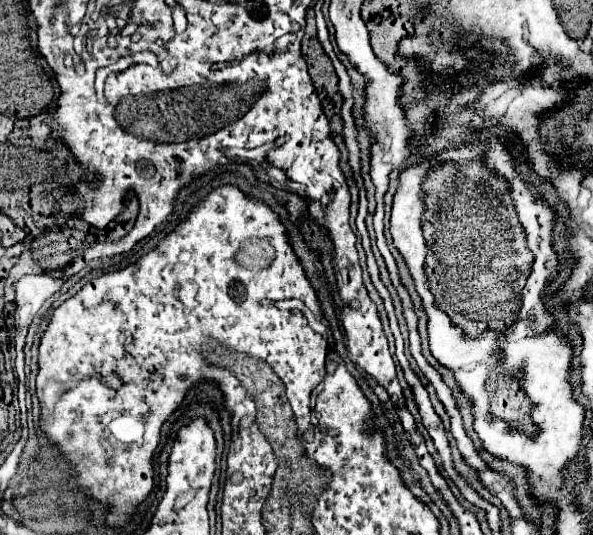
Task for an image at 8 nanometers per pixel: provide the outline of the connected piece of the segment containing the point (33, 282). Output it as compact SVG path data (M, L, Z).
M66 266L58 278L42 272L42 274L26 274L16 284L16 316L36 316L36 312L42 308L42 304L58 292L64 278L68 274L80 272L82 266Z

